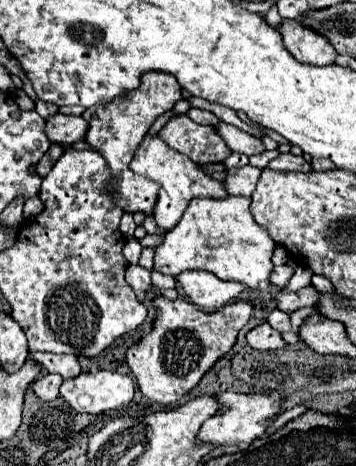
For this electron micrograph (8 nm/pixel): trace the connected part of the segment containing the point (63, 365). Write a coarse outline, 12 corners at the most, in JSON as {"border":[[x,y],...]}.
{"border":[[32,352],[48,372],[64,380],[80,374],[76,356]]}

